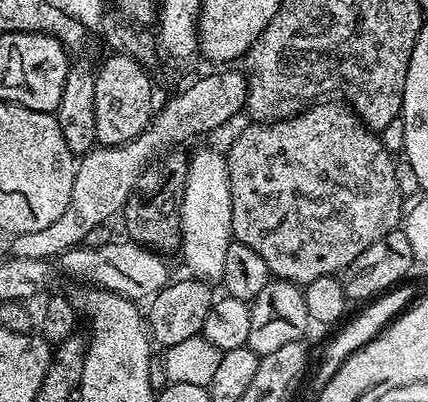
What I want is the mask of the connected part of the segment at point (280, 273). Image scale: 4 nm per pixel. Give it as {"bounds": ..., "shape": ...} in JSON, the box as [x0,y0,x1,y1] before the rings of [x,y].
{"bounds":[225,103,404,287],"shape":[[[314,103],[302,110],[301,113],[295,113],[293,117],[287,117],[285,121],[263,121],[261,123],[247,124],[247,129],[235,139],[230,145],[230,150],[225,150],[226,166],[228,167],[228,179],[232,187],[232,227],[234,232],[234,240],[244,243],[248,247],[252,247],[252,251],[256,251],[256,255],[260,255],[260,259],[264,259],[264,263],[268,263],[271,274],[279,281],[292,281],[299,287],[305,287],[308,283],[312,283],[312,279],[320,279],[321,277],[332,277],[341,274],[349,267],[356,255],[360,255],[360,251],[368,251],[368,247],[372,247],[372,243],[376,243],[376,239],[384,239],[384,235],[388,235],[394,229],[399,228],[404,221],[404,206],[402,207],[402,189],[398,186],[398,169],[394,166],[395,154],[386,148],[386,144],[382,142],[381,136],[375,130],[366,128],[362,120],[358,118],[357,113],[349,104],[342,105],[322,105],[326,103]]]}

